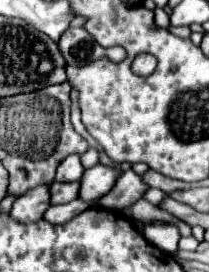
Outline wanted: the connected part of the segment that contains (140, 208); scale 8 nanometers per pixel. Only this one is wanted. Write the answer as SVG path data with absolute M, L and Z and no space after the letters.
M138 199L130 207L126 207L122 213L124 213L124 217L130 217L132 221L138 221L138 223L170 223L170 225L178 227L180 235L184 235L184 237L190 235L190 227L186 227L186 223L178 221L176 217L170 217L170 213L162 213L162 209L148 203L146 199Z

